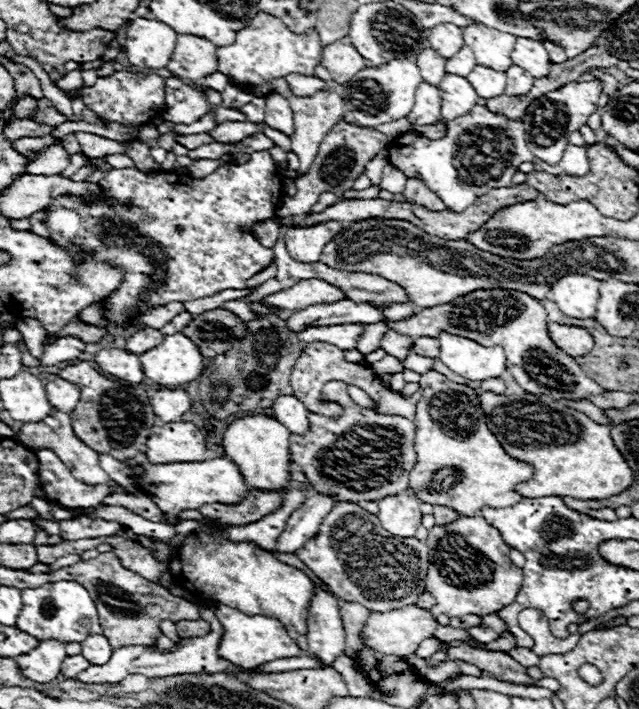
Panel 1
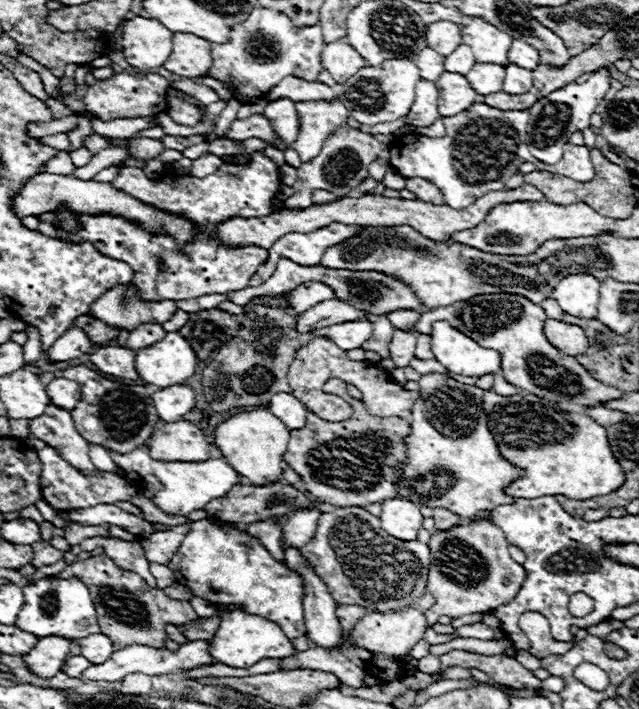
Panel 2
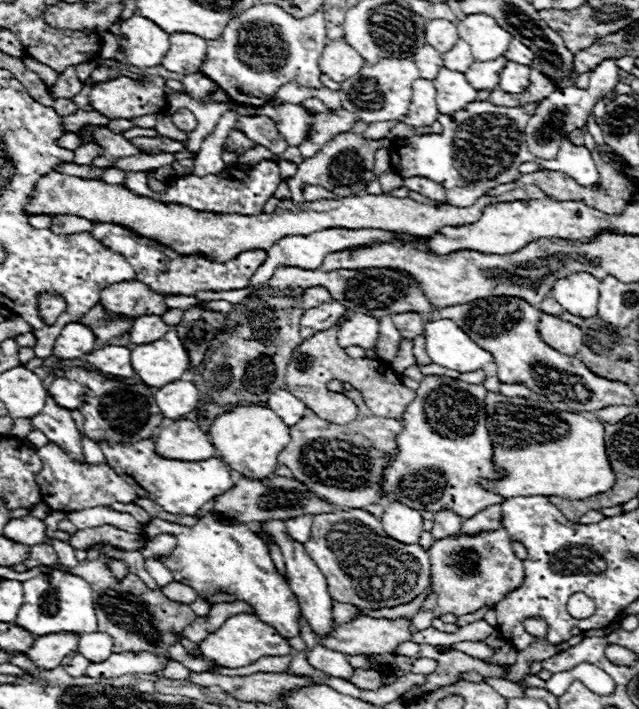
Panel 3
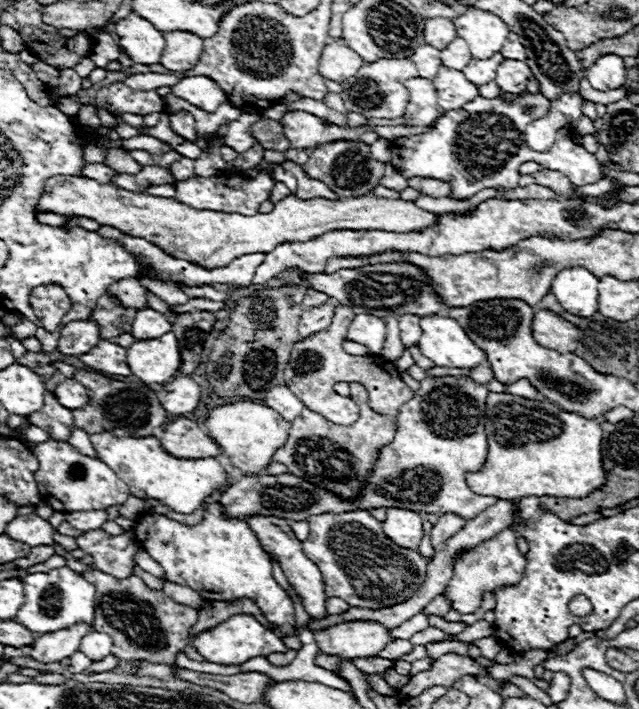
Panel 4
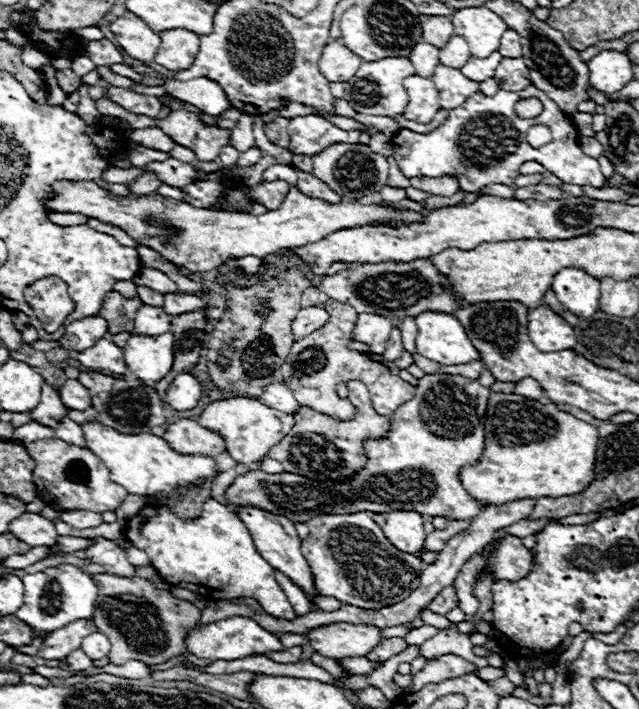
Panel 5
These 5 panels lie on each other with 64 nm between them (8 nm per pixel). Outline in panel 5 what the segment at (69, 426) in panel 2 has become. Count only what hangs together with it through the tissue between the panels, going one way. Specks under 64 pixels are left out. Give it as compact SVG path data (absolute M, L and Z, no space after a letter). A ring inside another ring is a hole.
M42 384L42 398L40 406L30 412L32 420L44 424L44 426L56 426L70 410L60 402L58 392L50 384Z

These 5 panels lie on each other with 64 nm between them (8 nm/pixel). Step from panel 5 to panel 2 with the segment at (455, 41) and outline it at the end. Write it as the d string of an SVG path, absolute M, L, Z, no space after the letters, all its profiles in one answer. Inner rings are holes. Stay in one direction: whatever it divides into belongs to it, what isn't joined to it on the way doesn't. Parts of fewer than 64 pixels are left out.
M466 44L458 46L450 56L444 58L444 68L446 68L446 70L456 70L456 74L464 74L464 76L468 74L468 70L470 70L474 64L476 64L474 54L472 54L470 46L466 46Z

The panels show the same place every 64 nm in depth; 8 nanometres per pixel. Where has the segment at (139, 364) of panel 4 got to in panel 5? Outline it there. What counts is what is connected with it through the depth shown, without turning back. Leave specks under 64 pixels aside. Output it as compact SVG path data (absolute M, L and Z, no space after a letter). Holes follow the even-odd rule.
M166 332L162 336L136 336L136 334L132 334L128 344L122 350L124 350L126 366L142 382L152 384L152 382L162 380L170 372L170 368L172 368L172 362L174 362L174 336L172 336L172 332Z

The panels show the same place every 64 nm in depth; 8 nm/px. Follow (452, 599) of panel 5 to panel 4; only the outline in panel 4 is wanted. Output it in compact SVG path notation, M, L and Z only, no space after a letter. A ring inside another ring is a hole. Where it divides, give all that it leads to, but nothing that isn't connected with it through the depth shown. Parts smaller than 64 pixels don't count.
M436 596L428 606L426 606L426 614L436 614L436 616L444 616L450 610L450 604L446 602L444 596Z

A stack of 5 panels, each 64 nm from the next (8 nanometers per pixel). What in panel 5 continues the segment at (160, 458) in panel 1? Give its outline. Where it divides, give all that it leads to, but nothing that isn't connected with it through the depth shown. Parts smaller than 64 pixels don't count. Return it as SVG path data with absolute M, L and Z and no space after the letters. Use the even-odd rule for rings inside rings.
M180 418L170 424L162 438L170 444L172 450L180 454L200 454L216 458L226 450L224 440L218 434L212 434L210 430L188 418Z

